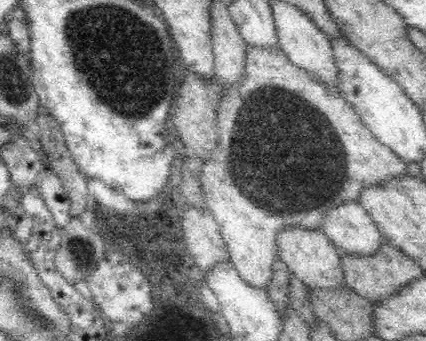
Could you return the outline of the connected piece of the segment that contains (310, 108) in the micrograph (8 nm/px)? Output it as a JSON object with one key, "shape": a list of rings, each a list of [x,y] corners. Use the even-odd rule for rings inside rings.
{"shape":[[[245,47],[245,75],[237,87],[221,87],[223,103],[217,109],[217,149],[203,161],[199,183],[203,199],[219,223],[219,233],[231,255],[239,277],[259,289],[275,277],[275,263],[281,261],[279,235],[289,225],[305,231],[325,233],[323,217],[333,207],[355,201],[365,187],[381,185],[393,177],[407,173],[403,161],[393,149],[377,141],[377,137],[361,121],[359,113],[339,95],[335,87],[325,87],[311,79],[311,75],[297,67],[281,49],[253,49]]]}

